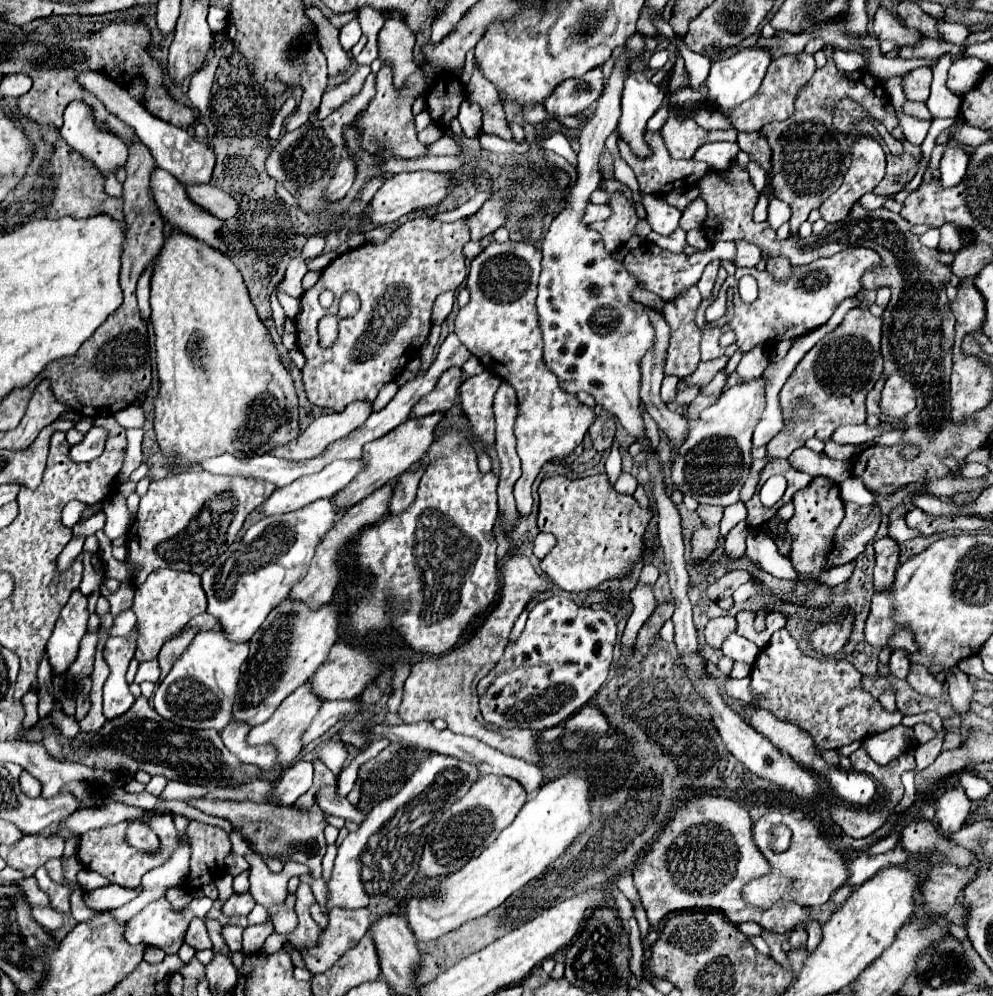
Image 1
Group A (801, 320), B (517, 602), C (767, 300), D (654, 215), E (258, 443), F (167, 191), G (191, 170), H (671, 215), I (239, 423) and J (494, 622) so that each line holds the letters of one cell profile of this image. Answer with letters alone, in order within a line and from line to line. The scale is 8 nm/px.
A C
B J
D H
E I
F
G

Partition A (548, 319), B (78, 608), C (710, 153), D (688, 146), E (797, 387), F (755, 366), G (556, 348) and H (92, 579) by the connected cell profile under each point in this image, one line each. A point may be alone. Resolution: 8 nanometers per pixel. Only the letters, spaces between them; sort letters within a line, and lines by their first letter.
A G
B
C
D
E
F
H

